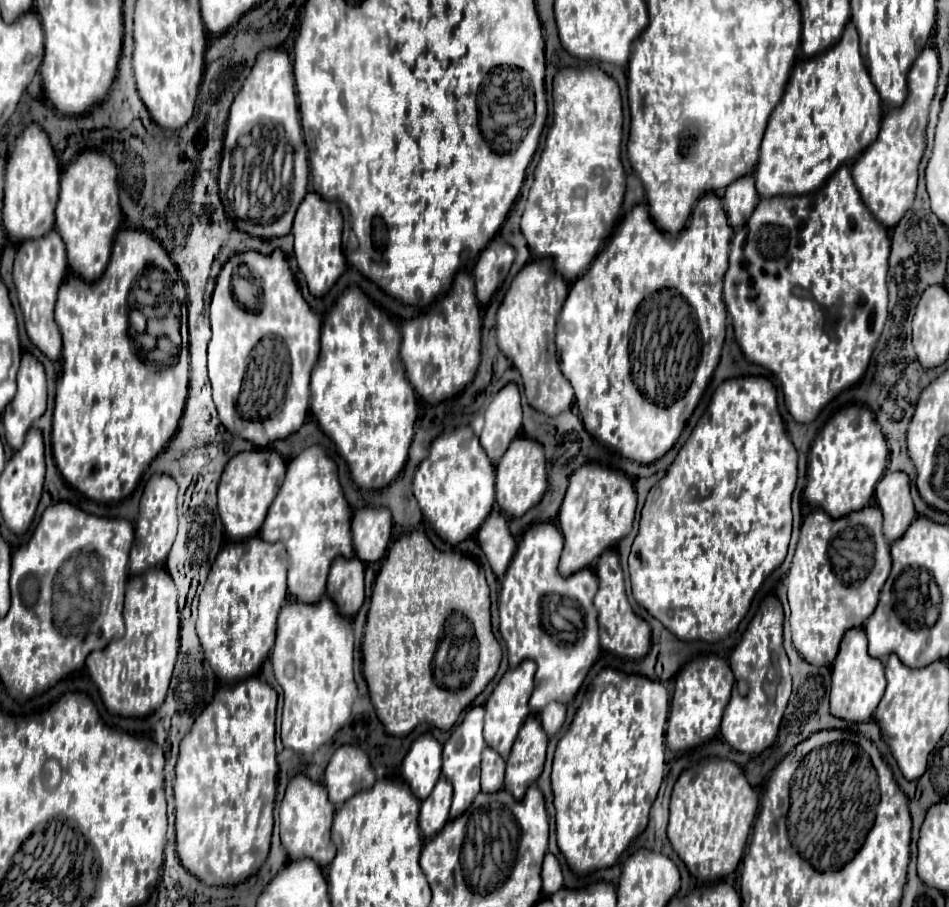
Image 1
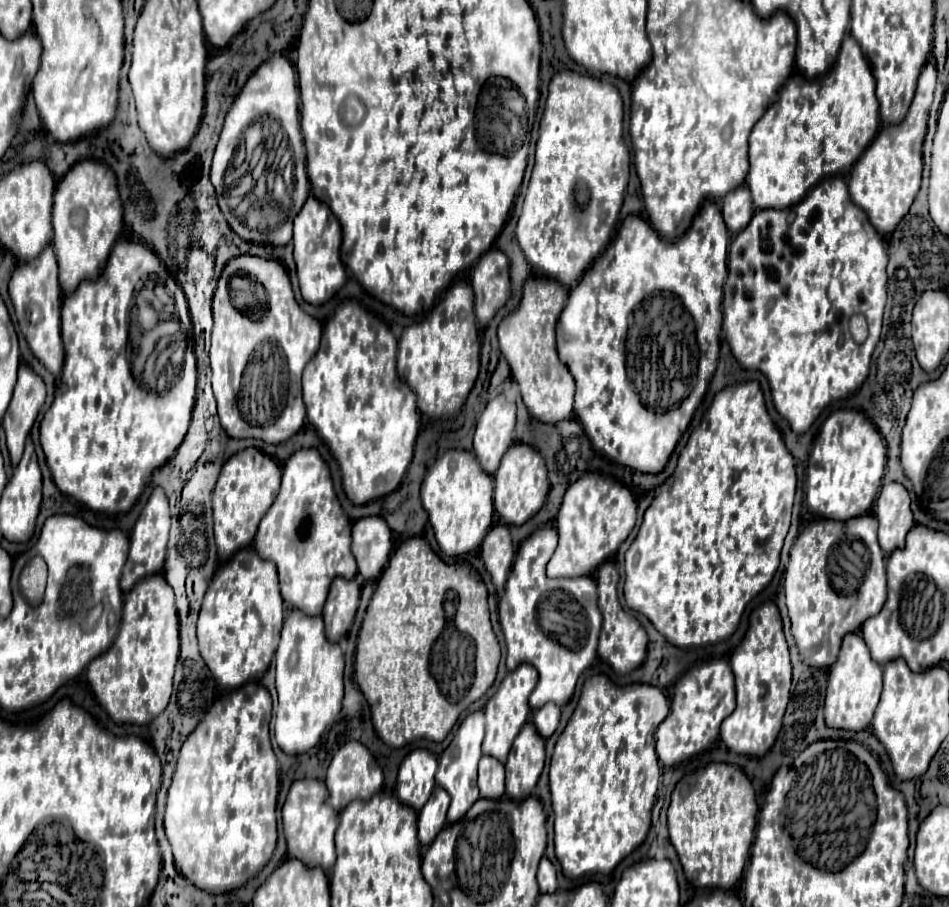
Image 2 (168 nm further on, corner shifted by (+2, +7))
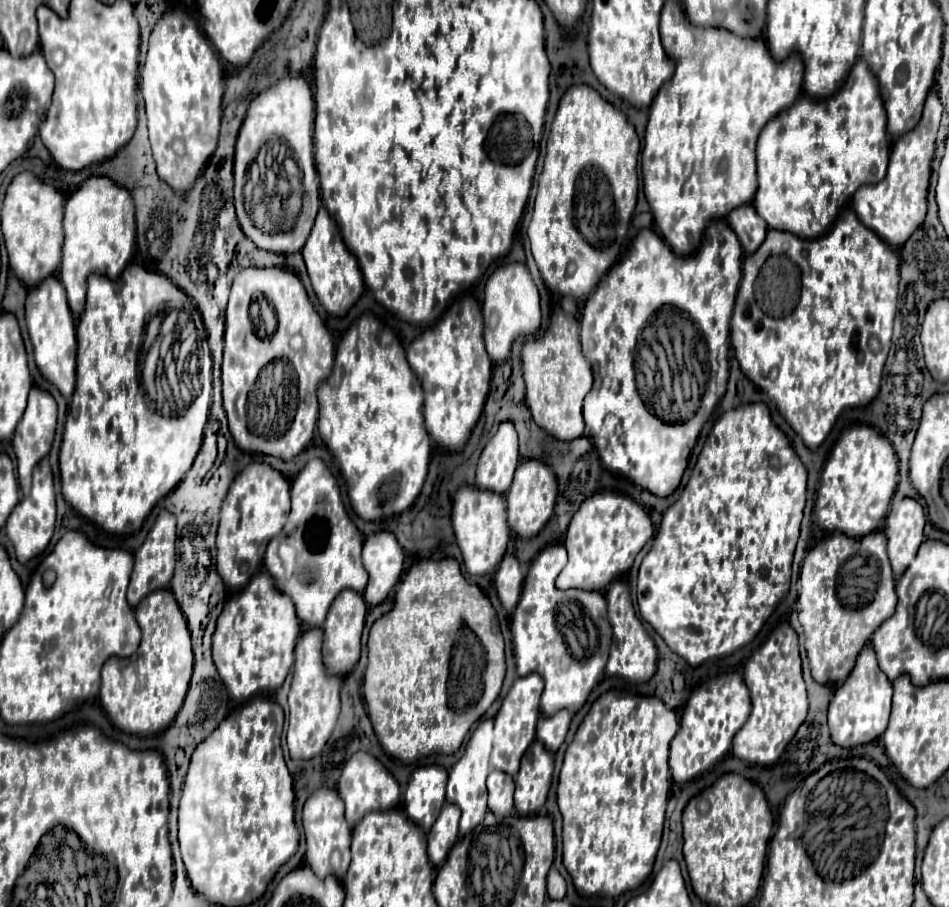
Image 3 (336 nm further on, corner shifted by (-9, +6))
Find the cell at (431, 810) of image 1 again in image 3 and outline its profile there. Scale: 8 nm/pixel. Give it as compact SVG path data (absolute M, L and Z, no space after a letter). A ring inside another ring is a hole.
M445 803L445 807L441 809L437 821L433 823L429 835L427 835L427 853L433 865L441 865L449 853L449 849L453 847L453 843L459 837L459 817L461 811L455 803Z

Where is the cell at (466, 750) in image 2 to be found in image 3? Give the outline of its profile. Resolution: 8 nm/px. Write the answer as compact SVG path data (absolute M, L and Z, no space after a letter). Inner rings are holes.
M485 719L479 723L479 727L473 731L471 739L465 745L463 757L451 767L449 781L447 781L447 801L459 805L461 809L461 823L459 823L459 835L467 835L487 813L487 787L485 779L489 773L489 755L493 747L493 719Z

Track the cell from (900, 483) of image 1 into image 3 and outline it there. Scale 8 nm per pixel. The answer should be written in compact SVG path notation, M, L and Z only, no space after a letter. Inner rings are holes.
M913 497L893 499L883 533L887 535L887 551L895 577L903 575L903 571L915 559L919 545L925 541L923 525L923 507Z

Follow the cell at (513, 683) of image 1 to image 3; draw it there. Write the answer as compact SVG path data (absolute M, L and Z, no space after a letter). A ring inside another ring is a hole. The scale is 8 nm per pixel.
M525 675L517 677L513 687L503 699L503 705L499 713L495 715L495 743L491 753L491 765L493 769L505 771L509 775L515 775L519 771L519 761L525 749L535 741L535 725L539 719L539 699L541 699L543 683L541 675Z

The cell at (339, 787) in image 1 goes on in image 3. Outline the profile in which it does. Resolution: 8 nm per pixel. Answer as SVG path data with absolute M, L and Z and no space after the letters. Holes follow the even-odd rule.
M357 751L343 767L341 777L337 781L337 791L345 803L345 819L351 827L357 825L357 821L371 811L385 811L385 809L393 809L399 803L399 785L395 781L395 777L383 767L383 763L379 759L375 759L369 753Z

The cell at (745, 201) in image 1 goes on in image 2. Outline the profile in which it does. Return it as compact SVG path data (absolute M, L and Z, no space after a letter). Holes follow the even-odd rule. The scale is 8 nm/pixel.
M746 184L726 194L722 200L722 216L732 234L738 234L748 226L754 216L754 206L750 202L750 190L746 190Z

